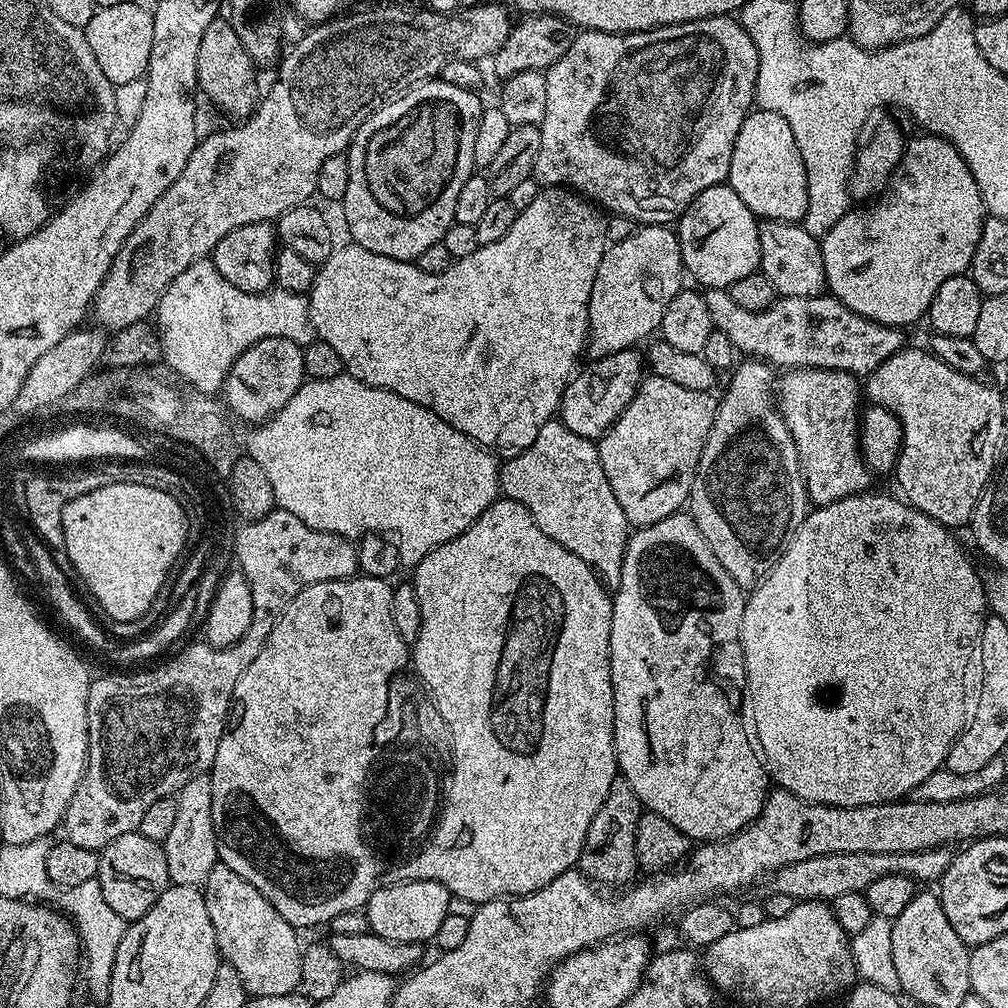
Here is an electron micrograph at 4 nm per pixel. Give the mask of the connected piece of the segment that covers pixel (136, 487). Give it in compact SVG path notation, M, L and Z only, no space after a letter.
M102 484L74 496L62 510L64 551L72 563L71 571L80 575L83 587L118 622L142 618L162 590L167 571L181 559L180 551L189 543L188 520L183 507L170 494L141 484Z

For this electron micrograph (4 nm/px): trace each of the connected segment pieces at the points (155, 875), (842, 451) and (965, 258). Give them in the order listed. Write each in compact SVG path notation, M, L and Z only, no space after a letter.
M137 830L122 834L122 838L114 838L100 852L100 865L96 879L102 886L102 898L106 898L110 910L121 916L125 922L142 918L158 898L170 886L168 863L161 841L151 840Z
M794 368L778 380L778 408L794 438L800 472L813 505L838 502L873 487L873 473L860 457L862 384L849 372Z
M931 134L916 135L920 136L914 137L912 141L909 139L905 143L904 153L896 169L892 171L892 177L888 179L887 188L867 206L853 207L842 218L838 218L838 222L834 222L834 226L830 226L828 233L820 240L824 283L827 291L835 296L837 300L842 301L854 314L901 330L907 329L907 324L912 324L915 320L923 321L927 317L930 302L934 302L934 294L938 294L938 286L942 286L942 282L946 282L946 278L965 275L971 269L976 243L982 234L982 226L986 219L986 209L982 202L982 194L978 190L978 182L974 182L974 174L970 174L970 166L966 166L962 154L958 154L956 147L950 141L943 140L940 136Z

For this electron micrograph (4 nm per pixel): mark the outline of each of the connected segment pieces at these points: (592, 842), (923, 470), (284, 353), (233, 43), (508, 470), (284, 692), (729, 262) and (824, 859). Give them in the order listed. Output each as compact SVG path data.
M623 778L616 779L610 786L610 794L606 794L606 802L598 806L598 814L594 814L594 822L590 822L590 830L582 846L578 868L589 880L600 886L604 886L603 884L624 886L637 879L636 823L641 811L640 799L638 794L634 794L630 782L626 782Z
M905 346L886 358L878 370L868 373L866 396L871 403L890 410L902 428L902 444L894 469L899 495L945 528L956 530L959 524L967 525L971 521L974 506L998 463L1000 435L1004 432L1004 400L999 390L983 384L983 379L962 374L920 348Z
M267 336L258 341L254 346L250 346L234 362L234 366L229 370L227 378L224 379L222 400L226 405L227 411L237 421L239 421L238 419L256 420L252 422L271 420L278 410L282 410L282 406L286 406L286 402L290 402L290 398L294 398L295 392L306 381L304 367L302 366L303 353L303 347L294 343L288 336Z
M216 17L214 22L210 22L206 31L202 34L201 45L198 50L198 66L196 67L197 87L204 92L211 100L226 114L234 117L234 120L244 120L253 114L260 98L258 90L258 78L256 76L256 63L249 56L249 52L242 45L238 38L237 31L234 30L231 21L225 17Z
M553 418L538 430L538 438L526 446L526 450L509 455L508 461L500 464L500 490L507 499L518 502L530 510L530 518L546 534L546 538L554 538L570 554L578 554L582 562L586 562L596 571L609 593L614 594L622 582L622 562L624 551L628 545L630 525L626 514L622 514L622 506L618 506L618 498L614 498L614 490L610 490L610 482L606 482L606 470L602 470L599 447L593 441L574 434L574 430L566 430L566 426Z
M357 574L347 580L327 580L326 582L318 582L314 586L306 586L306 590L302 590L302 594L298 594L298 598L294 598L294 602L290 602L290 606L286 606L286 610L278 618L278 622L274 626L274 630L270 630L270 634L266 638L266 642L262 646L262 650L258 650L258 658L254 658L254 662L250 662L250 666L246 666L246 674L242 674L242 678L238 678L238 682L234 686L234 694L232 695L232 707L230 715L222 734L222 742L218 742L218 754L214 754L214 762L210 769L212 778L212 793L214 794L214 806L212 813L214 814L214 826L216 827L216 845L218 846L218 854L220 855L219 863L226 865L230 870L234 870L234 874L238 874L242 878L246 878L246 882L250 882L250 886L254 886L254 890L258 890L258 894L262 894L262 898L266 898L266 902L270 902L270 906L274 906L274 910L278 910L278 914L282 914L282 918L286 918L286 922L290 922L293 928L303 930L303 928L316 928L319 924L324 926L331 925L332 920L338 914L342 914L346 910L354 910L355 908L363 909L367 905L370 894L378 884L372 881L372 863L366 858L362 848L358 846L358 838L355 836L355 827L351 819L351 809L349 808L350 800L356 798L355 788L362 786L364 781L364 764L368 765L368 750L371 746L372 737L374 736L375 727L383 720L383 716L387 710L387 692L390 690L390 682L393 677L401 671L400 668L410 660L410 648L406 641L398 634L398 630L394 626L394 618L392 617L392 590L393 585L388 580L382 578L374 578L373 576L365 576Z
M726 182L702 190L702 194L695 196L679 213L674 228L685 273L704 288L727 289L738 282L738 278L746 278L746 274L757 271L760 266L759 229L758 217Z
M948 846L894 854L822 854L818 858L806 858L806 862L794 862L790 866L782 866L771 873L770 888L778 894L790 894L790 898L797 902L801 900L830 902L838 898L838 894L864 893L878 878L886 878L886 874L902 874L917 882L923 880L938 882L946 874L953 855L953 849Z

